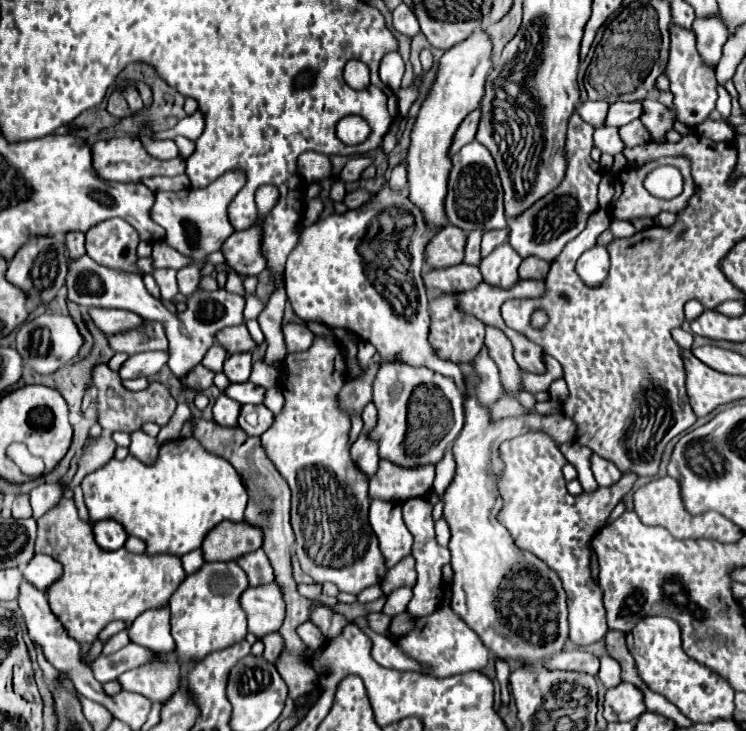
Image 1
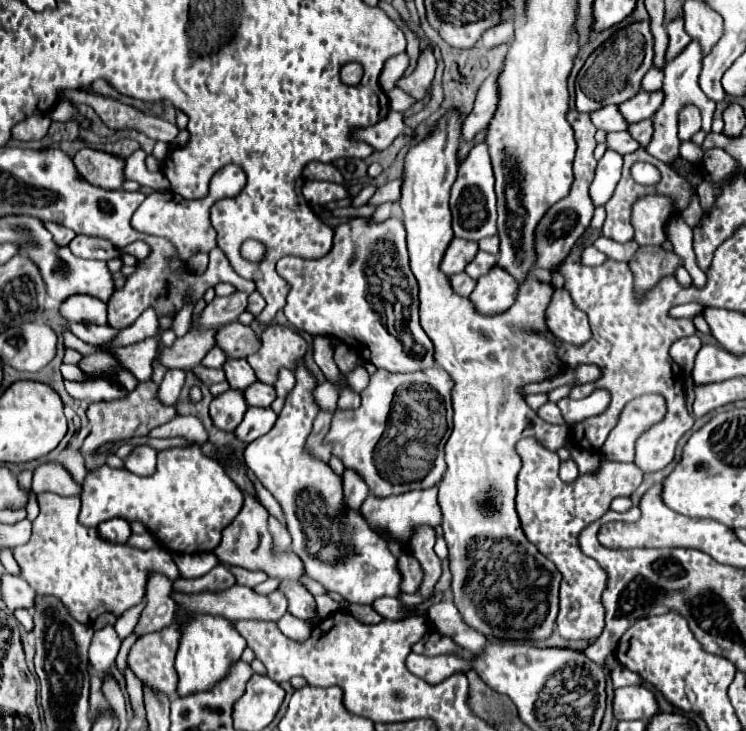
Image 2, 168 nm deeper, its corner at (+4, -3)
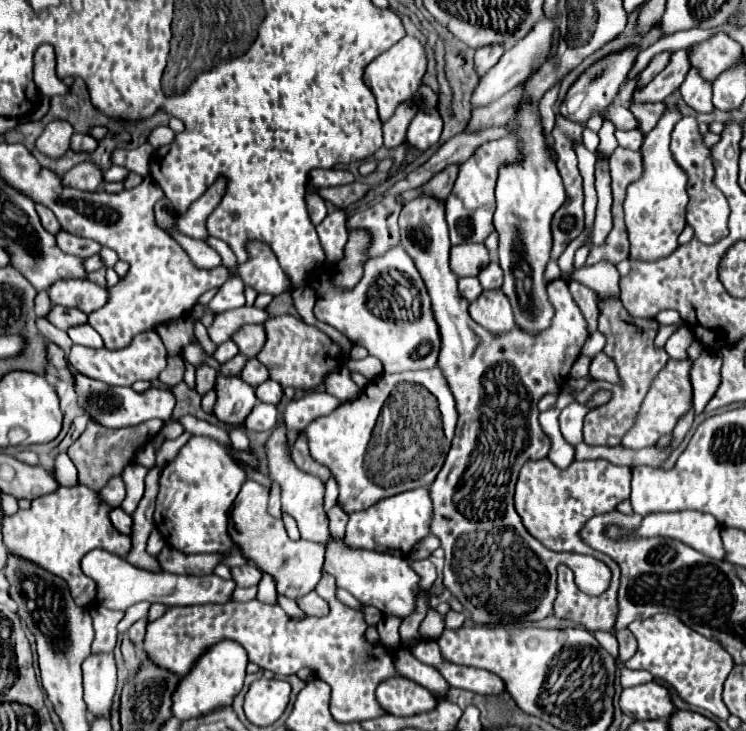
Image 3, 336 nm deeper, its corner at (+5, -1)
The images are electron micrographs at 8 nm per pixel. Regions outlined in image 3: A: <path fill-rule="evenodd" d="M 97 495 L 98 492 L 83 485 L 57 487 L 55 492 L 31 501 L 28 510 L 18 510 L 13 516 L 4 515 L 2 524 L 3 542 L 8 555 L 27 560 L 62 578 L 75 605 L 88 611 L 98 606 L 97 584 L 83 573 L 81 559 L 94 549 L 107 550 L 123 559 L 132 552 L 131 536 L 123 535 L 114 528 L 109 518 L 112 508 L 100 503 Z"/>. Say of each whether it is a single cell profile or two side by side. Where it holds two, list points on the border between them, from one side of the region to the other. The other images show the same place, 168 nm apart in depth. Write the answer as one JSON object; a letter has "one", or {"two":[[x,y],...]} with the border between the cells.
{"A":"one"}

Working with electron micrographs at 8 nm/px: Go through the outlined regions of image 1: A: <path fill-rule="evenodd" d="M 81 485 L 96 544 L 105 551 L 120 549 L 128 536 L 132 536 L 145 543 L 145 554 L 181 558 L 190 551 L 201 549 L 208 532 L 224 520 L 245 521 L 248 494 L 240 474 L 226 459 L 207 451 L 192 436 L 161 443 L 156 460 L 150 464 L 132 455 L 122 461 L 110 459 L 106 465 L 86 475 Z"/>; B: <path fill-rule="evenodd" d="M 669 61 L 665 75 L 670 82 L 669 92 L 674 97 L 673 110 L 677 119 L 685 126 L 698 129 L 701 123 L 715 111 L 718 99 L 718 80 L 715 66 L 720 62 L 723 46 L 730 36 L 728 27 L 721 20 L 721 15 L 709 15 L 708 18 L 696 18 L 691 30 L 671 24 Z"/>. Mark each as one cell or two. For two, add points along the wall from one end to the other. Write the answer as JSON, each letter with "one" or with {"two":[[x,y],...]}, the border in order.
{"A":{"two":[[93,524],[99,520],[112,518],[129,535]]},"B":{"two":[[691,29],[695,35],[696,49],[700,56],[709,65],[714,67]]}}

